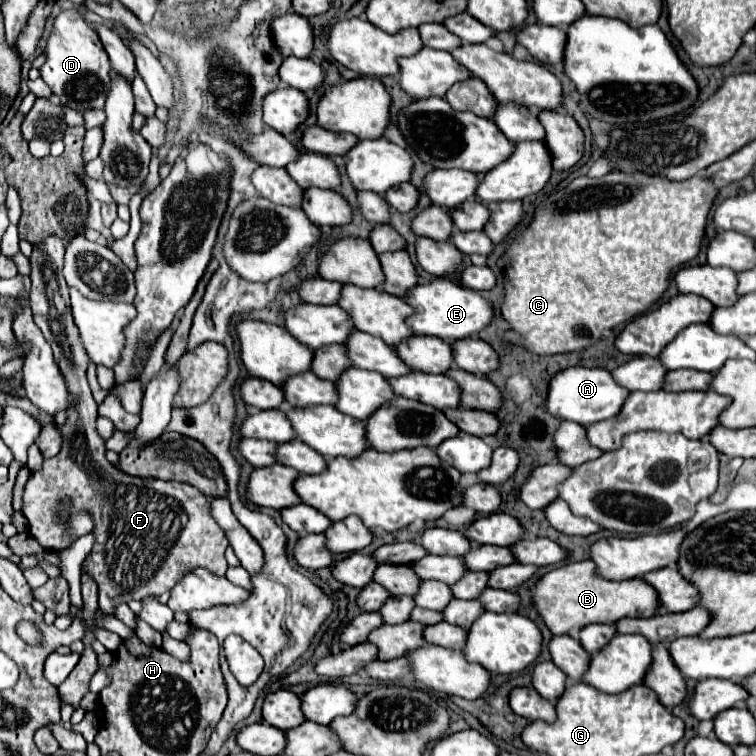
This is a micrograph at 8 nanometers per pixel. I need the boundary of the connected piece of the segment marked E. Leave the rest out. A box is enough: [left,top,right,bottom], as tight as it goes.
[404,278,494,344]

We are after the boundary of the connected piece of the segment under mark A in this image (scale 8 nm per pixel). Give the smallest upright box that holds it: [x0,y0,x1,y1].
[546,366,630,426]

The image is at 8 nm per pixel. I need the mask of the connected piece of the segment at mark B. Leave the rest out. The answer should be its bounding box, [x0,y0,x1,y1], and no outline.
[532,560,660,636]

